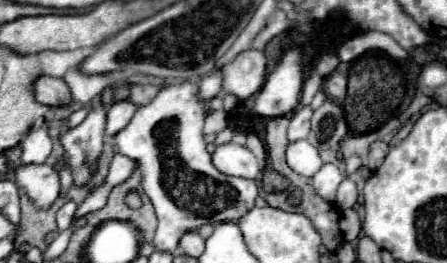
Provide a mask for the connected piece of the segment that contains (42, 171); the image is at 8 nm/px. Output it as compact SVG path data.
M23 165L17 169L17 183L25 189L29 199L47 209L59 197L59 175L51 165Z

